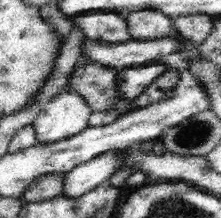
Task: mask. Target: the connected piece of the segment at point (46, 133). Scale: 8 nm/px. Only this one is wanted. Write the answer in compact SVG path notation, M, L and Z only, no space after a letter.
M75 88L61 90L33 120L36 145L74 138L87 129L90 113L91 108Z

